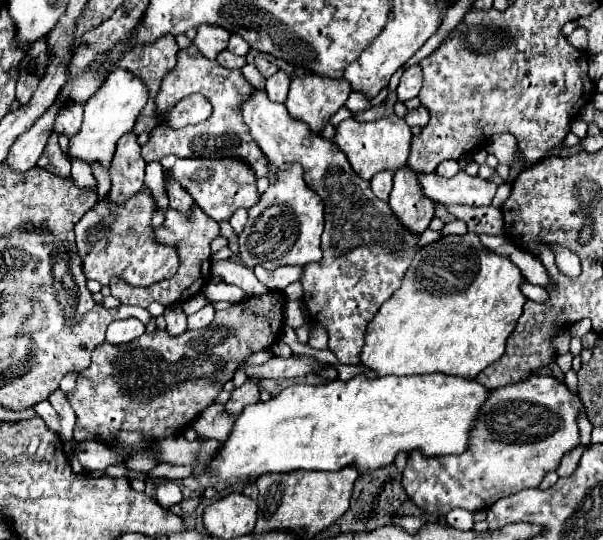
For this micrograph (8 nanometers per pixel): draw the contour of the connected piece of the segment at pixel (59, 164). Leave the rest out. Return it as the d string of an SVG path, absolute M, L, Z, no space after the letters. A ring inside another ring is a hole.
M53 132L53 134L49 136L49 142L47 142L45 150L43 150L43 158L41 158L37 164L39 164L41 168L45 168L47 172L57 174L57 176L64 178L71 176L71 172L69 172L69 160L67 160L67 156L61 152L59 142L57 142L57 132ZM45 156L49 156L49 164L43 162Z

